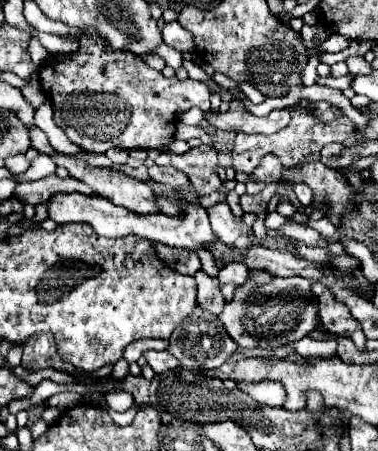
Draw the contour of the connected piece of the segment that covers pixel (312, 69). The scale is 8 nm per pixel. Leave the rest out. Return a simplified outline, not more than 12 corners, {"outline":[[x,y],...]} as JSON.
{"outline":[[313,56],[301,72],[303,85],[317,82],[318,56]]}

